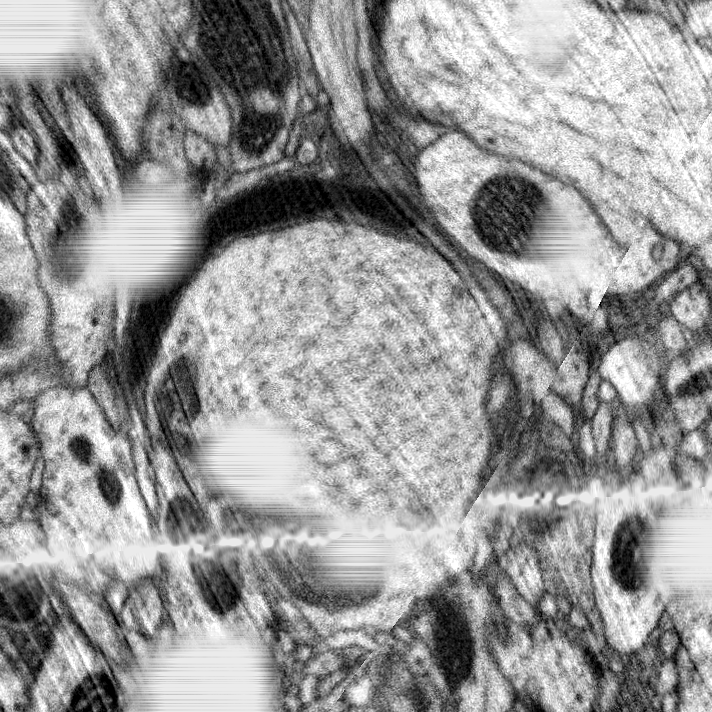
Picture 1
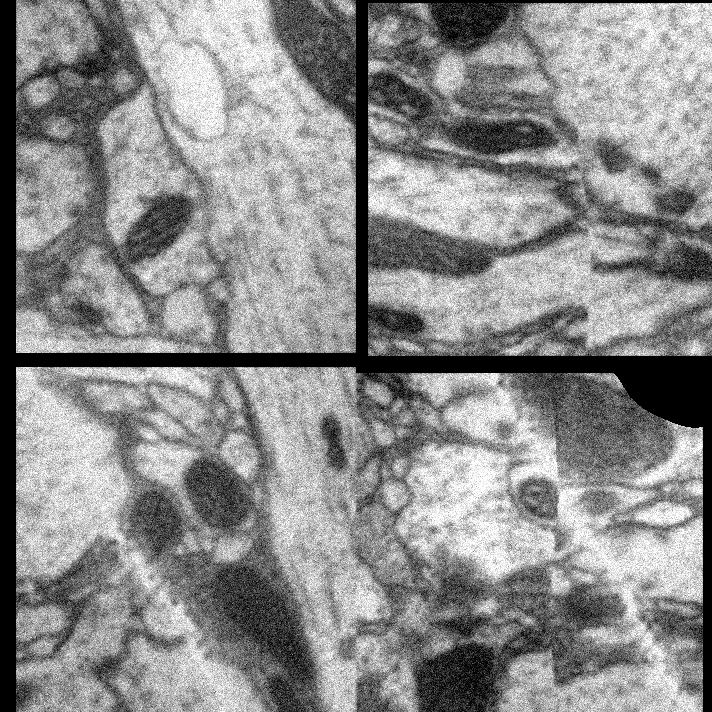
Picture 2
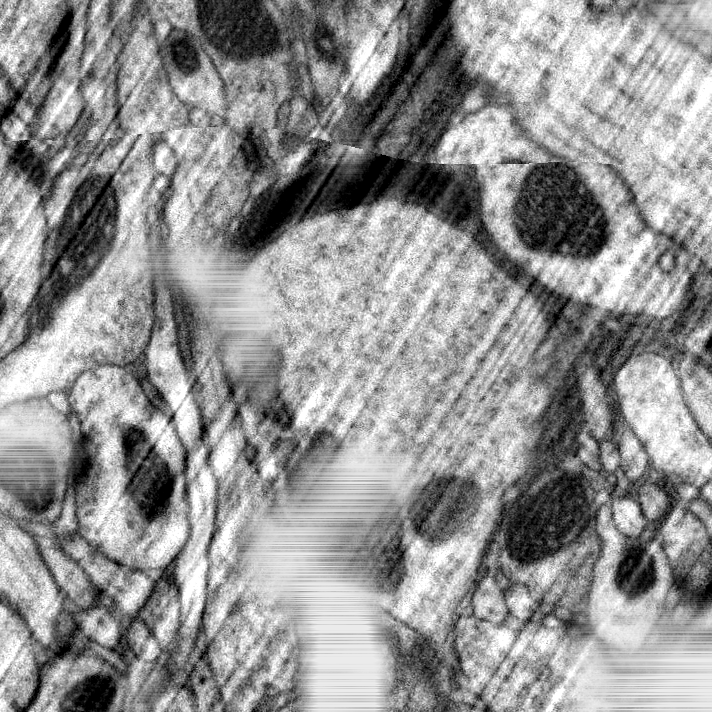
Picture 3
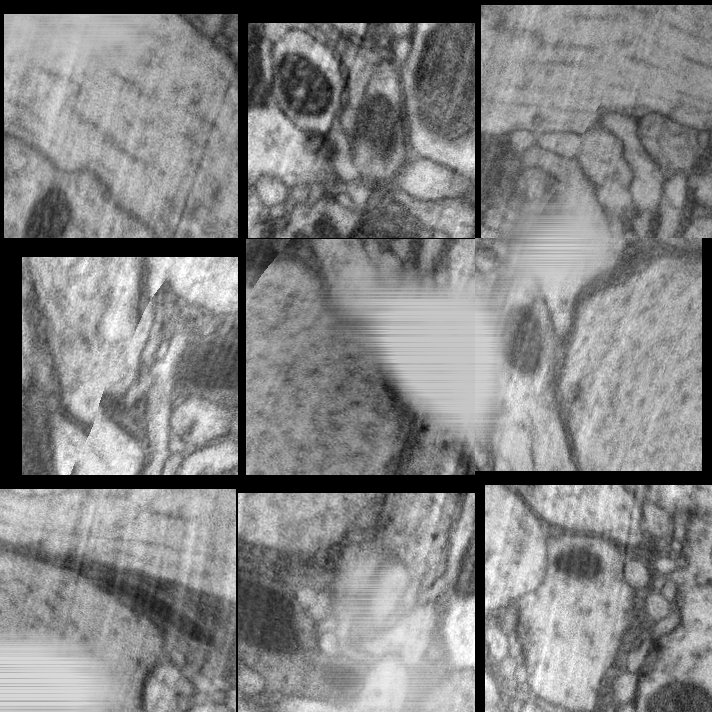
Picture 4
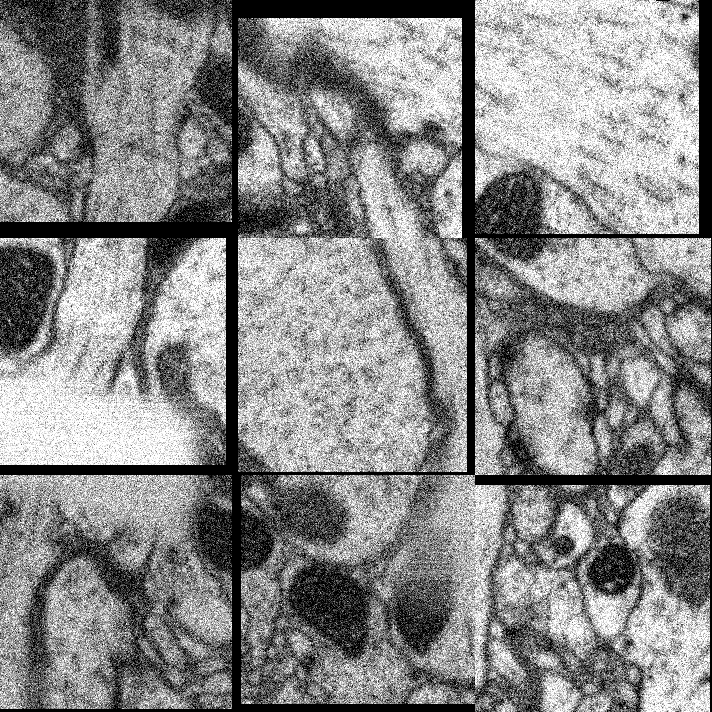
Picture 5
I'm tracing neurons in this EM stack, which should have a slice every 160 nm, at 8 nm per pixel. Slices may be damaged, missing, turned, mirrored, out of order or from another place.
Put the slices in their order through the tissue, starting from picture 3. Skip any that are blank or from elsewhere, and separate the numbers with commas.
3, 1, 5, 2, 4

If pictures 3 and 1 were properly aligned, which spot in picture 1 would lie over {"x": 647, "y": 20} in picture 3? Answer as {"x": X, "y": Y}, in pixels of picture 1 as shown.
{"x": 660, "y": 36}

